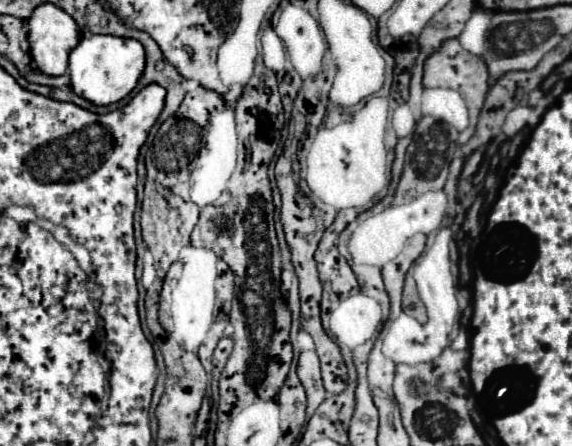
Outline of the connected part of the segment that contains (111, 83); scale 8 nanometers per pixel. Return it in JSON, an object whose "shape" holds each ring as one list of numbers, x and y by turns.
{"shape":[[86,33,70,53,68,71,72,79,72,89,76,95,88,99,94,105,116,103,136,87,144,71,144,61,144,47,136,39]]}

